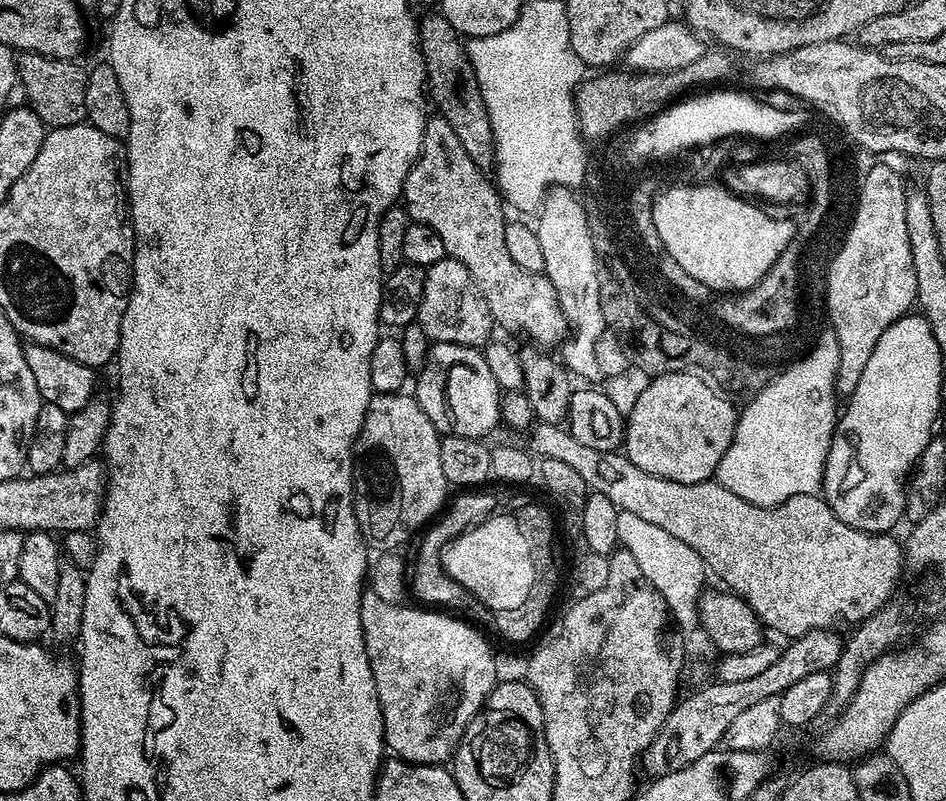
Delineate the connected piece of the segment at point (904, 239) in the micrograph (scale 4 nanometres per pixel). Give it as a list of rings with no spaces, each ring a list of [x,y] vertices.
[[[876,168],[864,188],[864,204],[860,204],[860,220],[856,220],[856,228],[852,228],[852,236],[848,236],[848,248],[840,252],[840,260],[836,260],[832,268],[832,293],[826,296],[828,303],[828,320],[830,330],[838,338],[838,374],[836,390],[841,397],[854,394],[854,386],[862,378],[866,362],[870,354],[874,354],[874,346],[878,346],[878,338],[886,334],[886,330],[894,322],[913,311],[916,301],[916,284],[914,261],[911,258],[910,239],[906,230],[906,202],[909,193],[905,182],[899,182],[888,168]]]

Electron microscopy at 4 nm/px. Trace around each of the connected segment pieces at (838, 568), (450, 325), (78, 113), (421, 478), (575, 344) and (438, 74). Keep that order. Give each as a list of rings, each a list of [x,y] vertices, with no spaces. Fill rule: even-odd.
[[[533,423],[527,436],[528,448],[532,452],[537,452],[537,457],[545,460],[558,458],[558,462],[567,462],[586,481],[586,486],[589,490],[598,494],[606,494],[606,498],[610,498],[610,502],[614,502],[614,506],[619,508],[621,512],[635,514],[637,518],[642,518],[645,522],[650,522],[653,526],[666,530],[666,534],[671,534],[673,538],[678,538],[678,542],[686,542],[686,546],[690,546],[690,550],[694,550],[702,558],[705,569],[711,575],[713,572],[724,583],[721,585],[727,591],[739,596],[740,599],[752,607],[754,614],[760,619],[761,625],[765,629],[773,628],[774,631],[788,636],[787,638],[805,636],[816,628],[832,630],[837,627],[835,624],[844,624],[847,620],[850,622],[849,625],[855,626],[859,624],[860,621],[865,620],[868,616],[873,616],[889,600],[893,599],[895,592],[892,591],[895,590],[896,583],[900,580],[900,575],[906,572],[904,549],[901,541],[895,540],[895,535],[863,532],[854,526],[846,526],[846,522],[842,522],[842,518],[838,518],[838,514],[834,514],[834,510],[828,505],[828,501],[819,495],[795,496],[786,502],[774,505],[772,508],[763,508],[757,504],[746,502],[746,498],[738,498],[738,494],[730,494],[730,490],[726,490],[726,486],[722,486],[715,479],[694,482],[693,484],[683,484],[682,482],[670,482],[666,478],[658,478],[654,474],[646,474],[646,470],[642,470],[642,466],[634,466],[634,462],[630,462],[630,458],[623,451],[607,452],[606,450],[594,450],[594,446],[586,446],[584,443],[578,442],[578,438],[574,438],[574,434],[569,432],[567,427],[559,424]]]
[[[445,258],[442,262],[434,262],[425,271],[425,290],[422,292],[418,323],[426,330],[429,340],[437,344],[461,344],[467,348],[480,348],[493,339],[494,321],[490,314],[490,306],[486,306],[486,298],[478,290],[474,278],[470,278],[470,270],[462,266],[462,262]]]
[[[33,52],[19,53],[16,74],[19,87],[24,88],[27,107],[34,109],[38,118],[49,128],[65,128],[83,124],[86,120],[86,82],[88,72],[79,68],[76,60],[46,58]]]
[[[403,391],[372,395],[354,449],[354,514],[365,544],[380,554],[403,549],[403,544],[445,507],[450,496],[448,479],[442,474],[441,433],[437,432],[434,422],[426,418],[415,395],[404,395]]]
[[[556,186],[544,197],[542,207],[539,209],[540,224],[535,225],[538,234],[538,242],[542,246],[542,254],[546,257],[546,266],[543,275],[554,286],[558,294],[558,300],[562,306],[562,312],[566,314],[570,335],[562,345],[562,363],[568,371],[577,376],[596,376],[600,372],[600,360],[596,357],[596,347],[600,339],[606,334],[606,323],[604,321],[602,302],[600,301],[600,277],[602,269],[600,260],[596,256],[594,242],[588,230],[588,215],[585,205],[580,205],[580,200],[575,196],[573,189],[568,186]]]
[[[436,10],[421,15],[418,20],[420,53],[424,56],[426,92],[435,111],[458,134],[466,154],[482,170],[488,170],[496,163],[494,130],[490,126],[490,114],[478,86],[478,74],[468,57],[465,41],[450,22]],[[424,16],[424,17],[423,17]],[[436,103],[436,104],[435,104]]]

